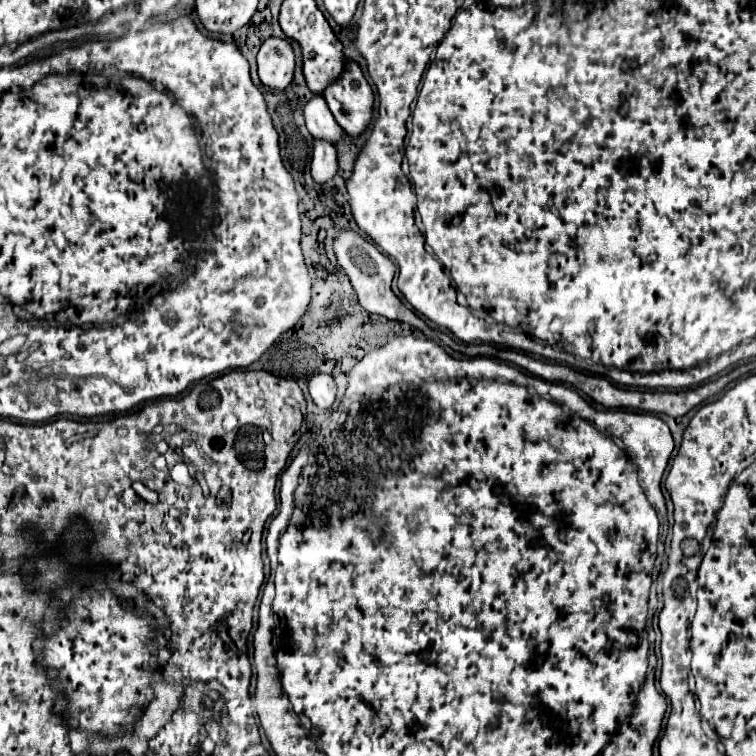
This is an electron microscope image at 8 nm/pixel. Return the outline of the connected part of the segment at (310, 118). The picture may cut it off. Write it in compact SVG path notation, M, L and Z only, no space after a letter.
M313 96L305 104L305 120L307 120L307 130L317 140L327 140L331 144L339 144L341 138L345 136L341 126L335 122L323 96Z

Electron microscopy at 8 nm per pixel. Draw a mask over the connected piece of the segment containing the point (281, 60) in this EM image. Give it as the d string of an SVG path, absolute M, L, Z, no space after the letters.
M269 38L263 42L259 54L259 78L265 86L273 90L285 90L293 80L295 70L295 54L287 40Z

